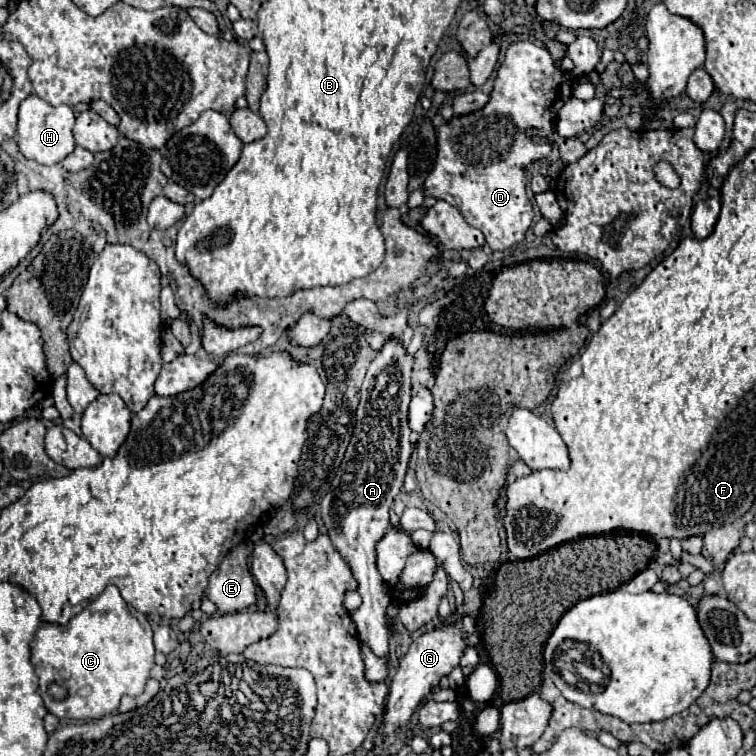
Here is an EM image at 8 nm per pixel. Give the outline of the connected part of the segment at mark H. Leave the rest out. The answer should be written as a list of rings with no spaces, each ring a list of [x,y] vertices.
[[[30,94],[26,100],[22,100],[20,104],[20,114],[18,114],[18,134],[16,134],[16,142],[20,152],[30,158],[36,160],[38,164],[58,164],[62,162],[76,146],[74,136],[72,136],[72,128],[74,128],[74,112],[70,106],[62,104],[62,106],[52,106],[48,102],[44,102],[42,98]]]

